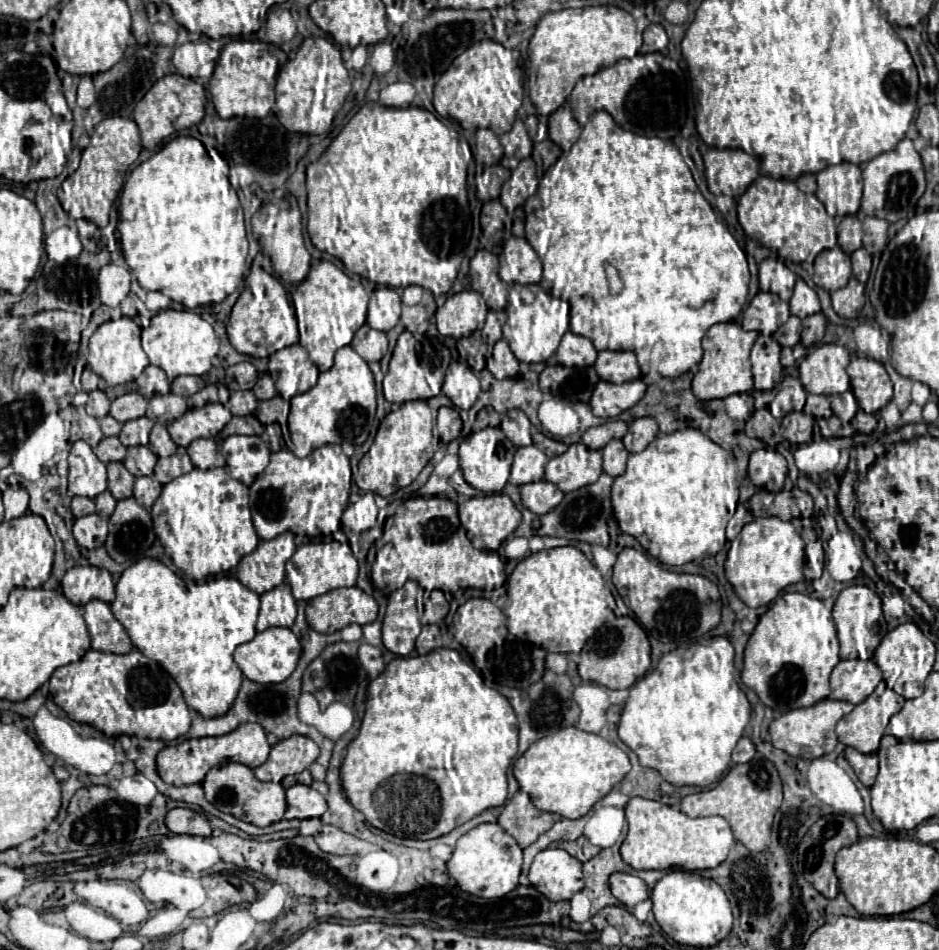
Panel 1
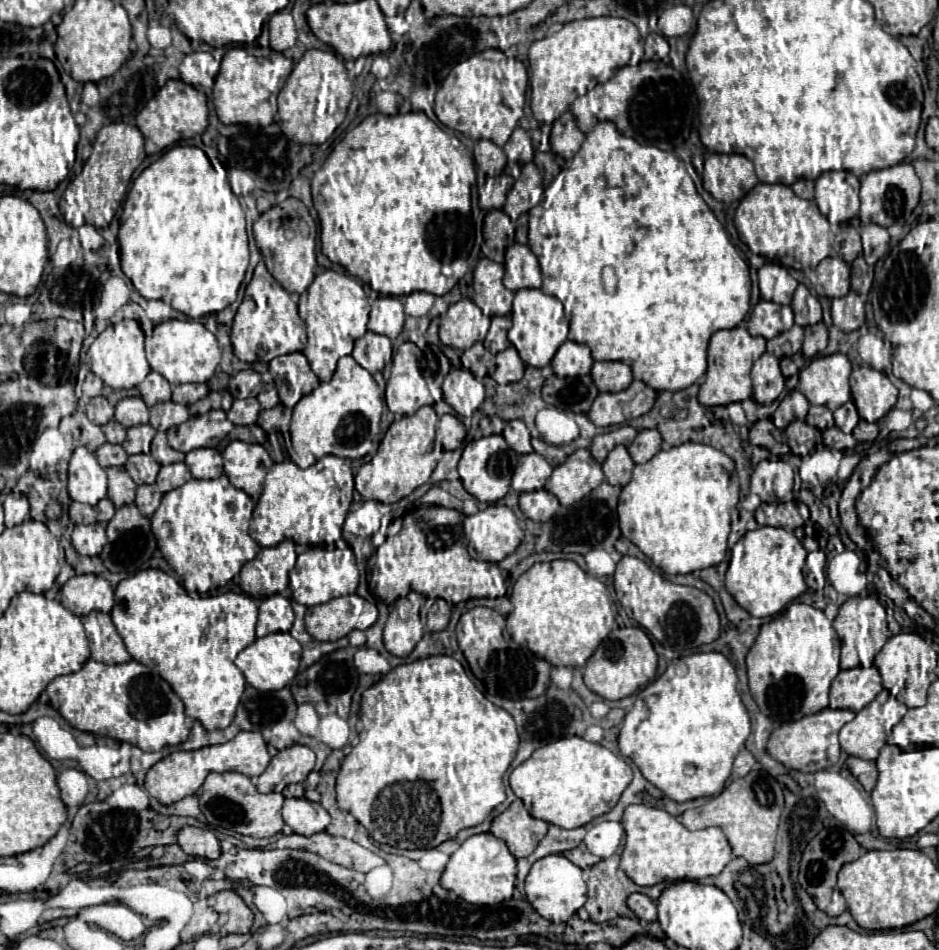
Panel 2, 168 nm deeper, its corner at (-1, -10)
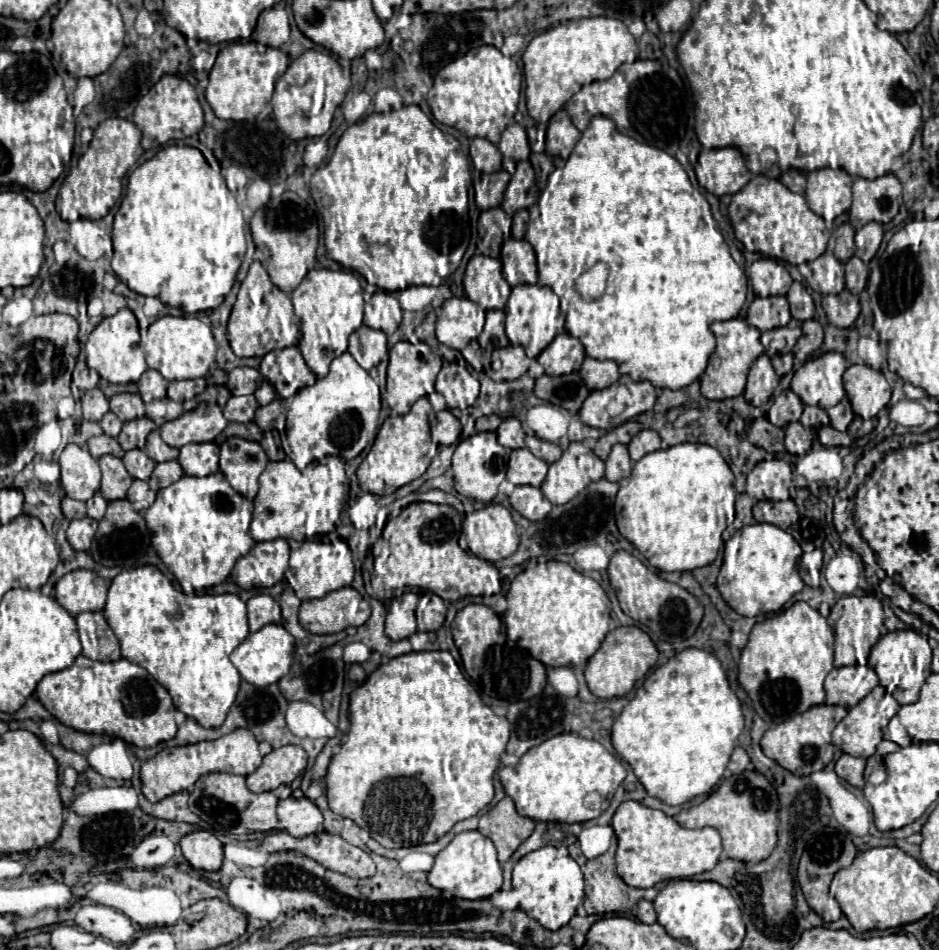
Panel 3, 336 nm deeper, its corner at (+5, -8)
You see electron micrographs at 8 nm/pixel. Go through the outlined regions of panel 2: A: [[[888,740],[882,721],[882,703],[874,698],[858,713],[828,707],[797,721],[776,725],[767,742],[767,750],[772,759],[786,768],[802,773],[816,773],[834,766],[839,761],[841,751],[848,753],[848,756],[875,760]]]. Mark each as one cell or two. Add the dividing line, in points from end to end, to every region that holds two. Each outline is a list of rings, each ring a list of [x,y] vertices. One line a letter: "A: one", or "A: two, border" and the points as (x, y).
A: two, border (856, 713), (838, 731), (838, 744), (842, 750)

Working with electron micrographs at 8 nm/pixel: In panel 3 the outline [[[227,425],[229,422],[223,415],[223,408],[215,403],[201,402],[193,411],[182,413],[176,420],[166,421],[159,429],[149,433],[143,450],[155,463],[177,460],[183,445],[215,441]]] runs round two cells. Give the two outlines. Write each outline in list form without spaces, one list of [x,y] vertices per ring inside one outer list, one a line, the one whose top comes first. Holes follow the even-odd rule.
[[[201,402],[193,411],[166,421],[157,430],[167,445],[179,450],[187,443],[215,441],[227,425],[229,422],[223,415],[223,408],[215,403]]]
[[[158,430],[148,434],[143,450],[152,461],[155,461],[155,463],[177,460],[179,456],[179,450],[167,445],[167,443],[162,440]]]

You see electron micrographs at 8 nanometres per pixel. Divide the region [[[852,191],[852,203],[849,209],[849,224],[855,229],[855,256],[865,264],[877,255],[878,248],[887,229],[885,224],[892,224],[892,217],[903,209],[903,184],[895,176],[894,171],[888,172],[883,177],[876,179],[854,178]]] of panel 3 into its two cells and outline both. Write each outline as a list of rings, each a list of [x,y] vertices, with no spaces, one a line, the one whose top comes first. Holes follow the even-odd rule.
[[[894,171],[876,179],[854,178],[849,224],[855,230],[867,223],[892,224],[892,217],[903,209],[903,184]]]
[[[867,223],[862,229],[855,230],[855,256],[865,264],[877,255],[878,248],[887,229],[880,223]]]

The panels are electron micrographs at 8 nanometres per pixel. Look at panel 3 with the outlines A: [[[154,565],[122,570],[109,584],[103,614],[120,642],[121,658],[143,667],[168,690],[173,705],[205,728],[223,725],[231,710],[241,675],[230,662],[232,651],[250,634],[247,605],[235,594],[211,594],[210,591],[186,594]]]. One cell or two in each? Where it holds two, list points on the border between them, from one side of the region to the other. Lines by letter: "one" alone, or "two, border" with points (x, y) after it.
A: one

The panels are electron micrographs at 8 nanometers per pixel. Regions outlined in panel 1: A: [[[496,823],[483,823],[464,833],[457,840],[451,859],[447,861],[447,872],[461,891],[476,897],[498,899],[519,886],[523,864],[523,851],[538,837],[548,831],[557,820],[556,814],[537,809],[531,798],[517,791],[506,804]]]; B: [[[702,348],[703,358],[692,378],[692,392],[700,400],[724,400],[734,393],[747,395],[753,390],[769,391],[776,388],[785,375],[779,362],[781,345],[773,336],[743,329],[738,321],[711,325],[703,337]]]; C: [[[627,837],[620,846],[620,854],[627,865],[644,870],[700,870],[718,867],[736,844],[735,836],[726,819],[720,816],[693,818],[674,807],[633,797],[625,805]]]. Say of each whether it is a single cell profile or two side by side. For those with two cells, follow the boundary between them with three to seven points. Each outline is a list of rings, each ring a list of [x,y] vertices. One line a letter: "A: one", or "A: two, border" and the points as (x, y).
A: two, border (496, 823), (516, 842), (521, 850)
B: two, border (759, 333), (749, 352), (749, 364), (754, 389)
C: one

